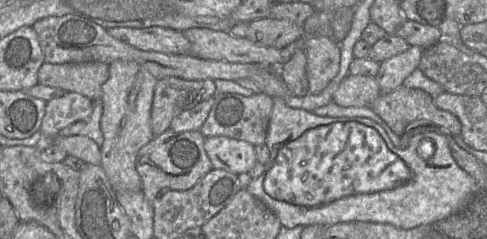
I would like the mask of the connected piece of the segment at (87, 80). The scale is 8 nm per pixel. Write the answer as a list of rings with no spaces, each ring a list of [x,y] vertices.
[[[44,62],[39,68],[38,84],[59,88],[65,93],[77,93],[88,97],[94,102],[99,102],[102,86],[109,77],[109,66],[101,62],[87,62],[77,64],[51,64]]]

